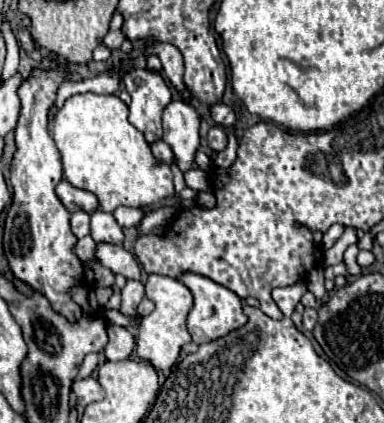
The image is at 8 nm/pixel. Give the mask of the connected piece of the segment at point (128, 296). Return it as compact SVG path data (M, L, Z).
M129 279L127 285L121 289L121 313L123 315L135 315L137 303L145 297L145 285L141 281Z

